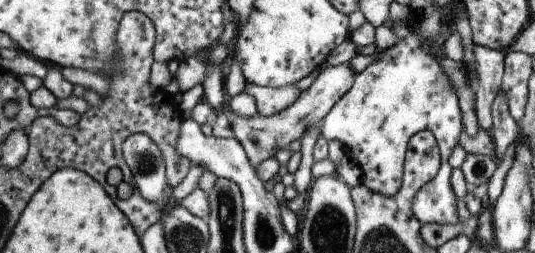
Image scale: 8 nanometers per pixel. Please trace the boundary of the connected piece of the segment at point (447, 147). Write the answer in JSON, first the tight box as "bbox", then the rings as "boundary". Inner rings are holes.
{"bbox":[319,20,463,226],"boundary":[[[411,20],[411,34],[401,38],[391,48],[381,50],[377,60],[357,74],[351,90],[321,118],[319,130],[327,142],[339,140],[345,154],[357,162],[363,176],[363,186],[385,198],[401,192],[403,172],[407,170],[403,160],[409,138],[417,132],[429,132],[437,142],[441,164],[437,176],[415,192],[411,200],[411,214],[419,224],[453,226],[459,218],[457,200],[451,190],[449,156],[459,144],[463,122],[455,90],[439,66],[439,58],[423,48],[423,42],[415,32],[417,24],[417,20]]]}

